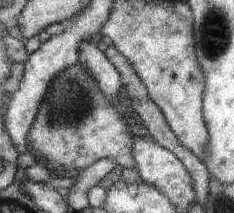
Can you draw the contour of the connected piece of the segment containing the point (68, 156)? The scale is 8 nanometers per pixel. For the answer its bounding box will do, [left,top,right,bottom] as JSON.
[30,62,137,169]

